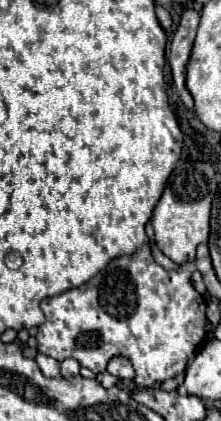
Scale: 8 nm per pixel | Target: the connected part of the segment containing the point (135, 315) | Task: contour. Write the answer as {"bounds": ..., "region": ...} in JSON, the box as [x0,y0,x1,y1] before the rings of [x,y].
{"bounds":[37,243,205,387],"region":[[[145,243],[131,255],[121,255],[109,261],[105,269],[101,269],[93,279],[89,279],[83,287],[65,291],[57,297],[43,299],[41,309],[45,313],[45,323],[37,331],[37,351],[63,361],[73,357],[79,361],[81,367],[91,369],[95,375],[107,371],[107,363],[123,355],[135,367],[135,383],[137,387],[153,387],[163,383],[165,379],[175,377],[177,373],[185,371],[195,349],[205,341],[205,299],[195,291],[191,285],[191,273],[195,265],[185,263],[179,271],[167,271],[161,267],[153,255],[149,245]]]}

